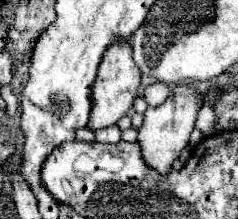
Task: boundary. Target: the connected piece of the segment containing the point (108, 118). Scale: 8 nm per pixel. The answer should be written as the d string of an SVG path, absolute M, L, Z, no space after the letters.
M113 42L113 46L109 46L109 50L105 52L105 58L101 60L97 78L93 82L93 110L89 118L91 130L113 126L121 116L125 116L131 110L141 84L141 72L133 62L131 52L133 52L133 46L129 42Z

